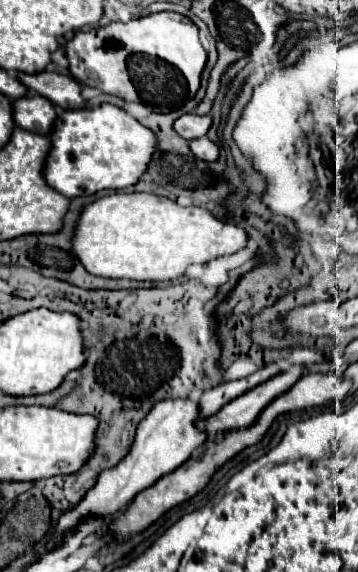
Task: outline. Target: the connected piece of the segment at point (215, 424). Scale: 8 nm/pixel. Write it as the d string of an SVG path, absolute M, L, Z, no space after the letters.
M292 365L290 369L286 369L286 371L278 373L276 377L272 377L270 381L256 385L254 389L250 389L242 397L236 397L234 401L224 405L216 415L200 421L198 425L208 435L218 433L218 431L228 431L228 429L250 427L258 419L258 413L262 413L262 409L272 399L286 393L302 377L304 367L306 365Z

